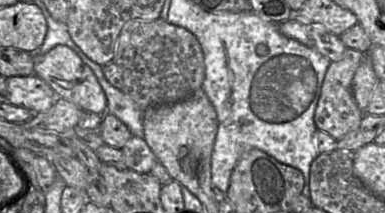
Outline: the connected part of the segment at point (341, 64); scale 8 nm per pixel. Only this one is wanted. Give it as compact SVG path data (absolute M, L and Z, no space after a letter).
M348 49L338 61L333 61L328 67L320 96L314 112L314 123L319 131L325 132L338 140L360 125L365 112L360 110L352 93L352 80L354 74L364 58L364 53Z

